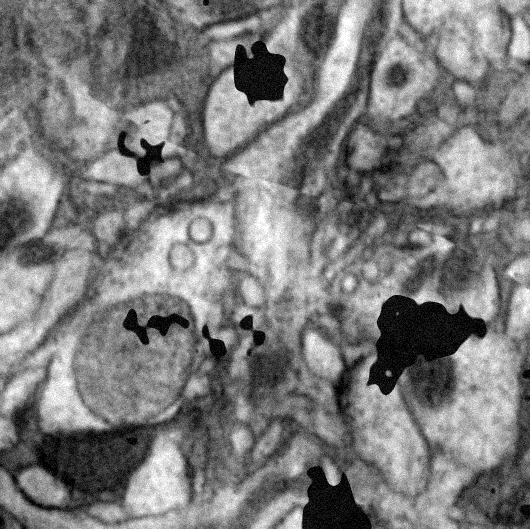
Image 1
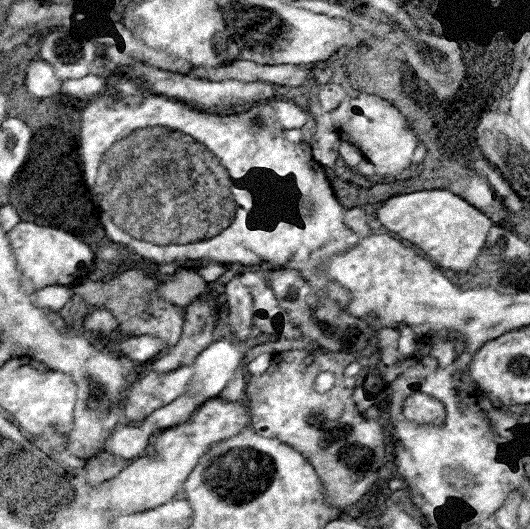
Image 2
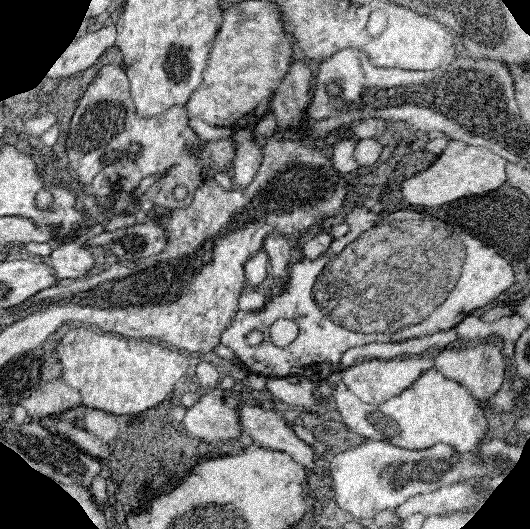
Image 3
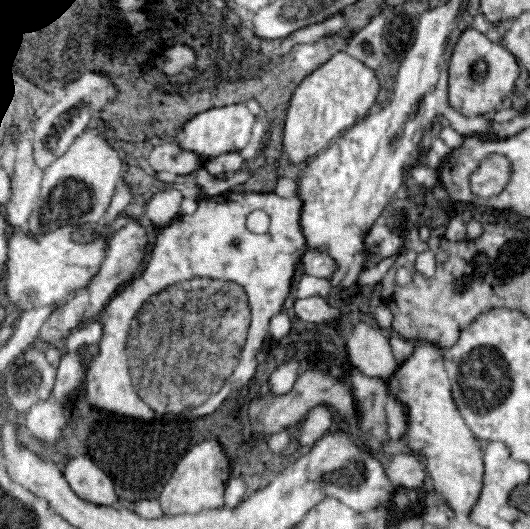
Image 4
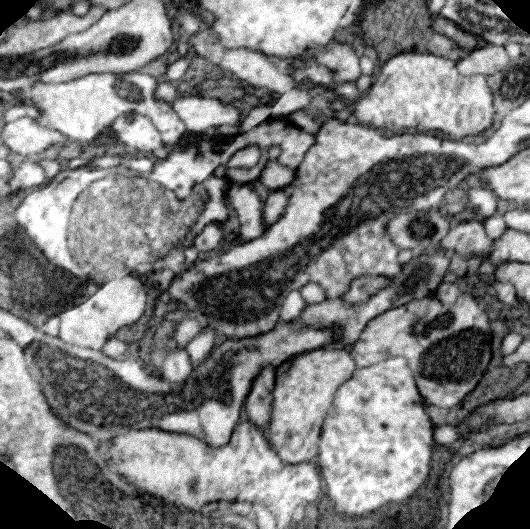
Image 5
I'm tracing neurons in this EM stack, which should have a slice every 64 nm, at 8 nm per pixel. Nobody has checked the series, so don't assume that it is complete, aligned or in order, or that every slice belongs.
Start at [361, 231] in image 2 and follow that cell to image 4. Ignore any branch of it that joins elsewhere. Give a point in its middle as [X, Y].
[286, 188]

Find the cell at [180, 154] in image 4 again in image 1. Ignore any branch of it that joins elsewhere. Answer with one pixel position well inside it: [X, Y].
[125, 168]

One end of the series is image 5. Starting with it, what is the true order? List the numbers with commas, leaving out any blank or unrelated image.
5, 3, 1, 4, 2

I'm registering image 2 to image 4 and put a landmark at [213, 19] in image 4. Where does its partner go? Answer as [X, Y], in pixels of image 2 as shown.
[489, 86]

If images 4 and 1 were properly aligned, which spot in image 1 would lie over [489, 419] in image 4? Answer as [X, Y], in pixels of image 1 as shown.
[436, 420]

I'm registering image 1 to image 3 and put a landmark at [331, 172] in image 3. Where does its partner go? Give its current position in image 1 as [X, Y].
[252, 400]

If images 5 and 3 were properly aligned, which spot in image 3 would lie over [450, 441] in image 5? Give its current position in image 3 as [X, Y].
[111, 28]

